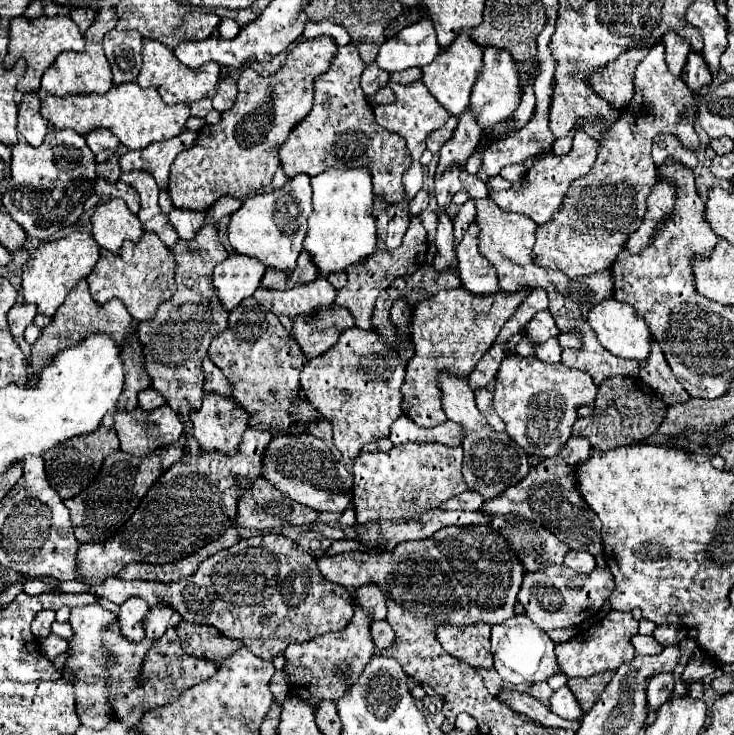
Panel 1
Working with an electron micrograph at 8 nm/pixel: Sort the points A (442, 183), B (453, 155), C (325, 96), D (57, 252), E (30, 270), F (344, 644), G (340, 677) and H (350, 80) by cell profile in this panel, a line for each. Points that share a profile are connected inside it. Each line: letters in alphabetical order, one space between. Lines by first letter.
A
B
C H
D E
F G

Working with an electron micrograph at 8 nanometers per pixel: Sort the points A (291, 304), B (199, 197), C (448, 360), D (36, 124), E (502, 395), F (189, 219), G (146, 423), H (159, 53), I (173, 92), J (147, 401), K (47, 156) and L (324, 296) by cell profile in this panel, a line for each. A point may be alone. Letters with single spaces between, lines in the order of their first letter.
A L
B
C
D
E
F
G
H I
J
K

